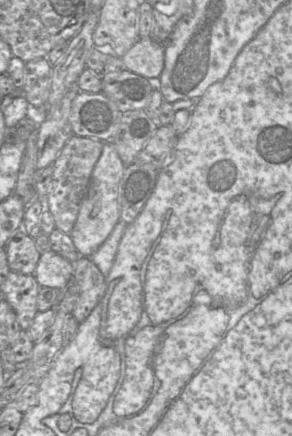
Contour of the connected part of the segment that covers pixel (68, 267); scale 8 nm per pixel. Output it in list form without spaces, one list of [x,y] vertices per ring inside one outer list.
[[[50,250],[41,254],[34,276],[41,287],[64,290],[73,278],[72,262]]]

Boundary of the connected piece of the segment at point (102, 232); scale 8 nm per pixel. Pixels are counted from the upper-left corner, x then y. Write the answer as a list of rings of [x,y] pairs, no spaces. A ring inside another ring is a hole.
[[[104,142],[103,151],[93,169],[77,220],[70,232],[75,248],[81,256],[90,257],[108,238],[120,220],[119,194],[125,167],[113,142]]]

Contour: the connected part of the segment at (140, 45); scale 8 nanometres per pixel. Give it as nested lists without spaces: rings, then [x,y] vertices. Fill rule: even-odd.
[[[152,37],[139,40],[122,56],[124,66],[147,79],[160,78],[164,69],[165,43]]]

